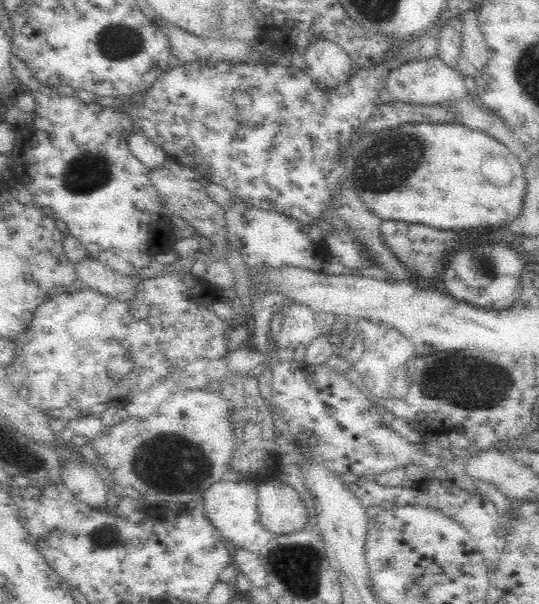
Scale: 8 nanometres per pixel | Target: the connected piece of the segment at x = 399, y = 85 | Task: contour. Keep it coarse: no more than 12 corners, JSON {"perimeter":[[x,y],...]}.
{"perimeter":[[436,56],[407,61],[385,88],[411,105],[472,95]]}

